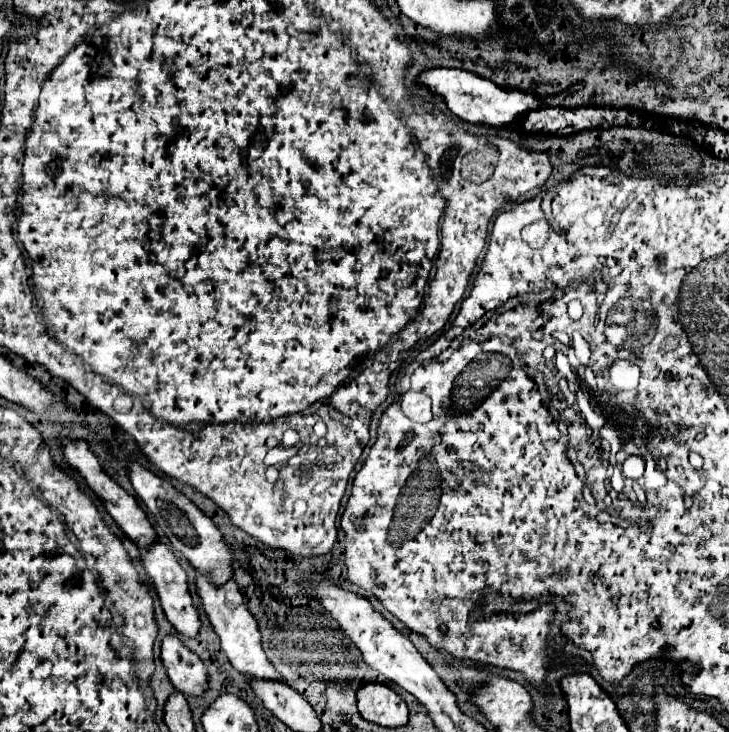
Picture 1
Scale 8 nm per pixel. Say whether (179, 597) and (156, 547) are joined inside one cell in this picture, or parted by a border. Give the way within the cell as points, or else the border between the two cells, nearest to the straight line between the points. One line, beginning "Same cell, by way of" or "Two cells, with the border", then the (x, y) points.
Same cell, by way of (166, 595)

